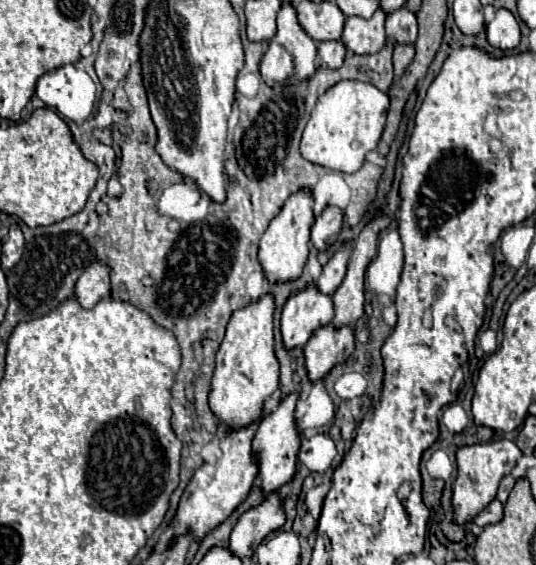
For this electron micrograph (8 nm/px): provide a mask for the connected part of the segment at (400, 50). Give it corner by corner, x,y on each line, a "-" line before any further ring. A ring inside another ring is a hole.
396,45
394,47
394,75
402,77
412,59
414,59
414,47
412,45

